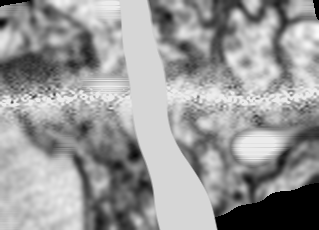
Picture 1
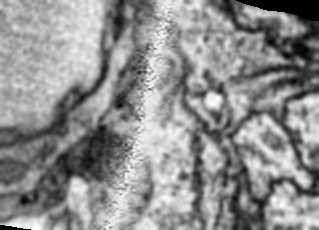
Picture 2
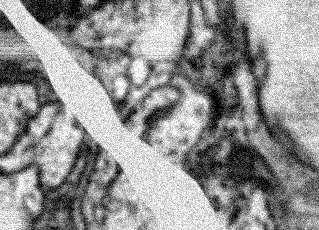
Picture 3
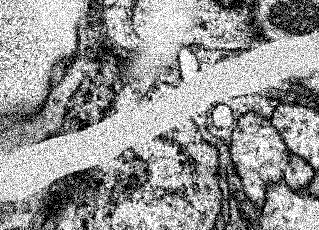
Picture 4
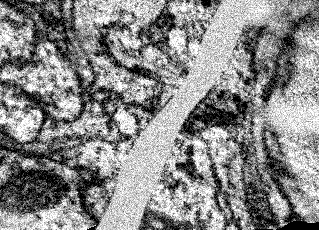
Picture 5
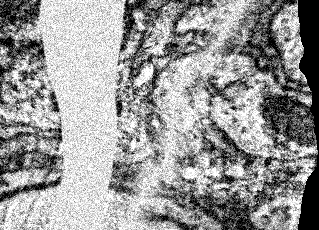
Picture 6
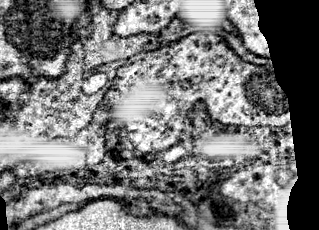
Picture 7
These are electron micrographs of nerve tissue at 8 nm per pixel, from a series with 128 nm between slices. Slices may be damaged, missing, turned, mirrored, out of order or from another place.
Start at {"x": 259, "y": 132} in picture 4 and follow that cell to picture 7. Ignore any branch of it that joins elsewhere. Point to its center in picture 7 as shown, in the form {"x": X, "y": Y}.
{"x": 152, "y": 12}

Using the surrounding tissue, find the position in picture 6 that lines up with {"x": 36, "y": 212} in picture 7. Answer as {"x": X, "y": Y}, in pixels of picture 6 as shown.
{"x": 19, "y": 195}

